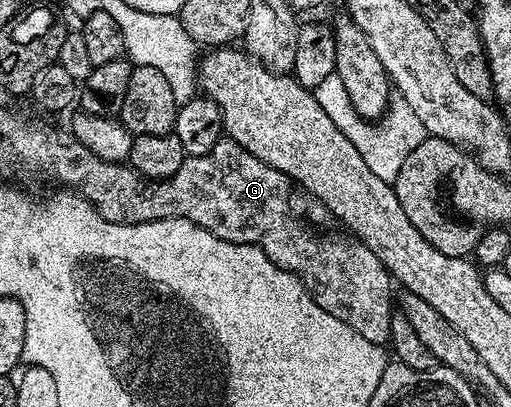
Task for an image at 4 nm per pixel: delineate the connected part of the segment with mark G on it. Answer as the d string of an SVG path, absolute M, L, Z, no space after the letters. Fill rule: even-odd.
M224 138L200 156L187 156L183 165L166 180L152 183L139 192L139 204L135 204L143 216L156 216L159 220L188 220L231 244L256 244L278 268L284 268L305 286L305 290L333 318L345 322L357 334L369 342L383 346L391 338L391 284L393 277L362 241L346 231L322 232L307 220L323 216L325 209L311 195L300 190L292 180L239 145L234 138Z

